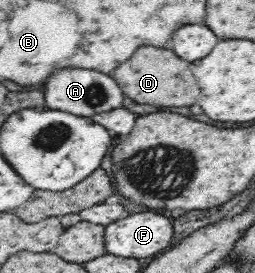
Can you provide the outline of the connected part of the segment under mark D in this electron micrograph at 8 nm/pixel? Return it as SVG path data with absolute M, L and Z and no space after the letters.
M143 46L135 52L131 60L121 64L113 72L115 82L125 96L135 100L137 104L151 106L193 106L199 100L199 86L189 72L189 64L177 58L171 50L159 50L155 46Z

